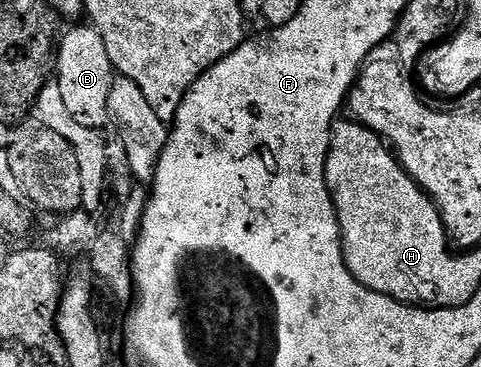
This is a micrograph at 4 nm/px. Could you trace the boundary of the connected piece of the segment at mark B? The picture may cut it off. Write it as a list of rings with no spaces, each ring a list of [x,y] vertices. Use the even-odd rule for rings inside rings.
[[[91,25],[85,27],[73,27],[69,32],[60,36],[57,45],[57,58],[55,60],[55,82],[59,85],[59,94],[63,96],[63,102],[67,105],[67,109],[71,113],[71,117],[75,117],[75,121],[79,121],[79,125],[87,125],[87,129],[96,131],[104,128],[105,122],[110,122],[109,113],[109,97],[111,95],[111,85],[115,78],[113,62],[111,57],[107,57],[107,45],[103,45],[103,37]]]

